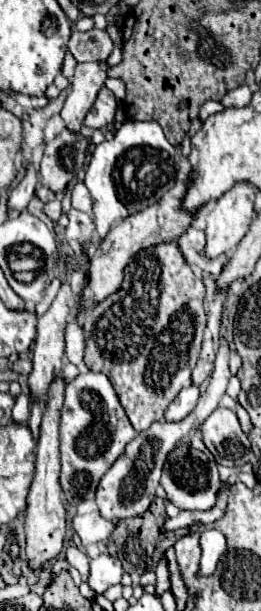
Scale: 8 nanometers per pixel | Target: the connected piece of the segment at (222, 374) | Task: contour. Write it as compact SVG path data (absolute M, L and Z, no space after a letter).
M222 337L222 345L218 347L216 353L216 363L214 363L214 373L210 379L208 389L202 393L196 409L186 415L182 421L156 421L152 423L146 431L138 433L138 437L134 437L128 445L126 451L114 461L114 465L108 469L108 473L104 475L104 479L100 481L100 487L96 491L96 503L100 507L100 513L110 519L126 519L126 517L134 517L144 513L150 503L156 497L156 487L160 485L160 475L162 475L162 467L168 459L168 455L176 449L176 447L188 447L190 439L194 437L196 429L206 421L206 417L218 407L222 395L226 393L226 385L230 379L230 371L228 371L228 343Z

